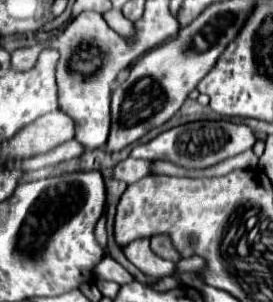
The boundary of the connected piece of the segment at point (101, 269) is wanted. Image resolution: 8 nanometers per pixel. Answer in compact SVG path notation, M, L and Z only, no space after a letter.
M110 256L102 258L102 262L96 266L94 274L96 274L98 280L112 280L112 282L116 282L120 286L134 282L134 278L114 258L110 258Z

